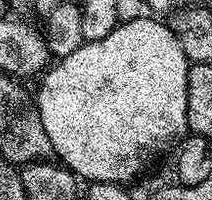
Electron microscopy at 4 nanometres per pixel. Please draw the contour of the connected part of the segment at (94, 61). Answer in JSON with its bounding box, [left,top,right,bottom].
[36,17,191,184]

